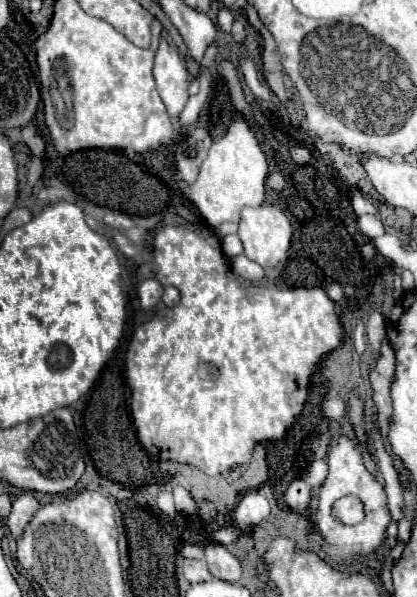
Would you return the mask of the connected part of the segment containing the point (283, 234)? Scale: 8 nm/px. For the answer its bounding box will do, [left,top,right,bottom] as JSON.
[238,204,292,268]

